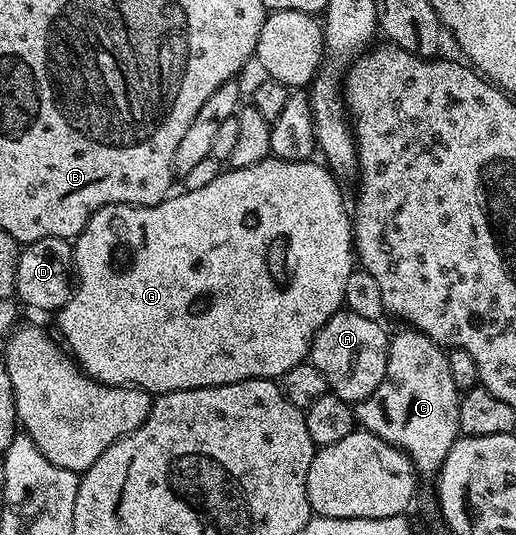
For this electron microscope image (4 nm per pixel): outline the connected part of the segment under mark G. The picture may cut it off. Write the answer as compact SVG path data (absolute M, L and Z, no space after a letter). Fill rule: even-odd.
M271 156L260 160L260 164L251 164L249 168L223 169L222 174L216 176L216 180L211 180L205 188L183 189L182 194L167 196L155 206L116 204L100 208L72 242L72 266L76 271L77 285L73 287L68 304L64 304L56 314L57 333L65 349L89 378L95 378L106 386L134 386L137 390L148 391L152 396L173 390L236 384L240 380L253 378L281 379L288 368L307 361L310 345L318 329L337 310L343 309L345 302L342 301L346 298L354 266L356 270L352 214L348 202L342 199L342 190L338 185L339 179L321 161L297 162ZM121 246L130 253L127 266L114 263Z

